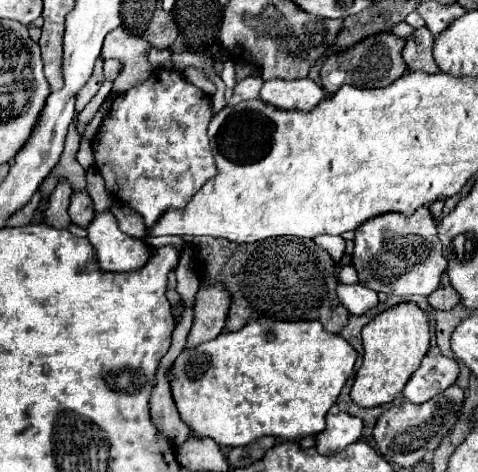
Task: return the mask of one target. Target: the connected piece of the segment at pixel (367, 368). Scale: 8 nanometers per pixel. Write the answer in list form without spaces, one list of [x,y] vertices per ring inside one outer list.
[[[412,302],[398,304],[378,314],[362,330],[364,360],[356,372],[350,398],[354,404],[364,408],[374,408],[390,404],[406,386],[412,372],[420,366],[422,358],[430,346],[430,326],[426,314]]]

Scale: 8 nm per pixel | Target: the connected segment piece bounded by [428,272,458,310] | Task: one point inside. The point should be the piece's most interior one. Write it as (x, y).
(442, 298)

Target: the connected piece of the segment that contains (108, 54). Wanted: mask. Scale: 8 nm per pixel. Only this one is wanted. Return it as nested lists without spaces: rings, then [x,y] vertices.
[[[116,28],[106,36],[104,48],[102,48],[102,58],[104,60],[116,58],[116,60],[124,62],[124,70],[113,82],[113,95],[126,92],[136,84],[142,84],[142,80],[146,80],[152,74],[153,68],[148,64],[146,50],[148,50],[146,40],[130,36],[122,28]]]

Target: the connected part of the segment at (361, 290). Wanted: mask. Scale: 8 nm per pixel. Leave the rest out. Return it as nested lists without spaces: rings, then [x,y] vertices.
[[[338,284],[338,298],[352,316],[362,316],[364,312],[368,312],[378,304],[376,292],[364,288],[362,284],[352,284],[352,286]]]

